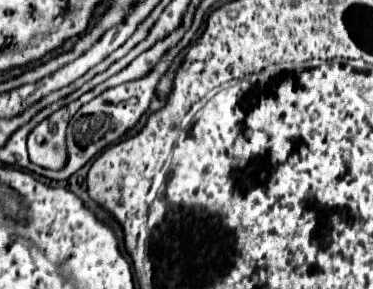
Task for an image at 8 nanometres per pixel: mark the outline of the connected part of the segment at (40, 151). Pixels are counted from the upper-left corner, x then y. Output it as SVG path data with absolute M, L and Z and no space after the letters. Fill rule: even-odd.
M84 93L80 99L72 101L70 105L58 109L48 119L40 121L28 135L28 155L30 161L46 167L46 169L60 169L66 163L66 143L64 133L70 117L88 103L90 97Z

